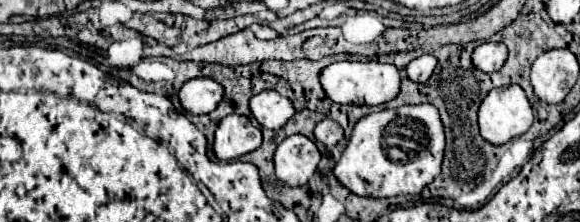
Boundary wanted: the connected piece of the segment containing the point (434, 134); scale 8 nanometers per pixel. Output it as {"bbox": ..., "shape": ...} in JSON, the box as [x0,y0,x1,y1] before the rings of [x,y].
{"bbox":[333,105,445,197],"shape":[[[403,105],[363,117],[345,147],[333,175],[359,197],[395,197],[419,193],[441,173],[445,149],[443,125],[433,105]]]}

